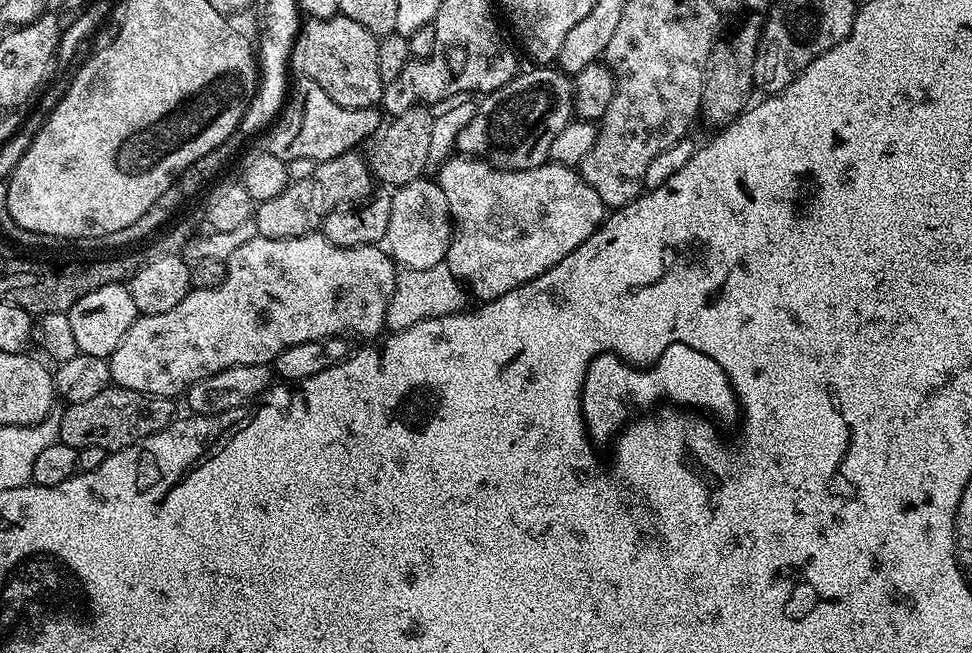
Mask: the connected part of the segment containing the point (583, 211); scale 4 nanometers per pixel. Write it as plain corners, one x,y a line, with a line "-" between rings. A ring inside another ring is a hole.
452,154
452,157
440,168
438,183
442,194
446,194
446,202
448,203
450,214
452,215
452,241
448,247
448,255
446,257
448,269
450,270
450,274
457,276
465,289
467,289
475,299
477,296
477,301
480,302
497,300
502,294
506,294
510,290
514,290
518,286
522,286
526,282
538,278
546,270
558,266
558,262
562,262
562,258
566,258
566,254
578,250
578,246
582,246
582,242
586,242
586,238
590,238
590,234
596,232
597,228
603,224
606,215
602,198
598,198
598,194
594,194
594,186
587,184
587,182
580,177
580,173
576,168
567,168
564,164
553,164
549,162
537,168
531,168
530,170
506,170
505,168
496,168
483,158
465,156
463,154

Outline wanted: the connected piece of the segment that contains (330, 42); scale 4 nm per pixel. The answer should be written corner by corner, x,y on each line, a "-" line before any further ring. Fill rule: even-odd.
337,14
325,20
308,18
296,34
290,68
293,73
314,78
338,106
375,108
380,104
385,85
378,74
379,45
378,37
366,30
366,26
358,26
358,22
345,16

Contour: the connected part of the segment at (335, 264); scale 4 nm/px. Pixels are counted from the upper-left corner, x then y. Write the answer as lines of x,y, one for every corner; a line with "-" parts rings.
319,231
309,232
308,235
298,238
282,238
281,240
256,235
250,242
238,246
238,250
234,250
234,254
230,254
226,263
228,276
222,282
222,286
214,286
214,290
193,288
191,292
186,294
186,298
182,298
182,302
178,302
178,306
174,306
174,310
166,310
166,314
137,315
136,321
130,326
130,330
126,330
126,338
122,338
122,342
118,342
118,350
114,350
112,355
107,357
112,384
115,387
138,390
142,394
150,394
151,396
176,398
179,392
180,395
187,393
189,386
194,382
210,378
230,366
242,366
243,364
271,365
276,356
282,354
282,350
286,350
290,346
298,346
298,342
314,342
315,340
325,340
331,336
343,336
345,338
372,336
368,338
376,338
385,331
386,306
390,306
390,298
394,294
394,282
398,268
391,255
383,247
367,244
366,246
343,248
327,240

